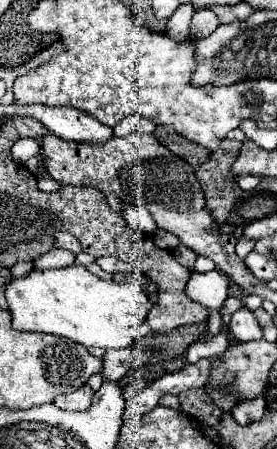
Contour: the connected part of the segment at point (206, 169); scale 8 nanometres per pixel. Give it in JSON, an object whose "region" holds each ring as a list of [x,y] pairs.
{"region":[[[224,139],[220,147],[212,151],[210,159],[194,169],[206,195],[206,203],[218,223],[226,223],[226,217],[236,203],[236,197],[244,197],[244,191],[238,187],[232,173],[232,163],[238,153],[240,141]]]}

